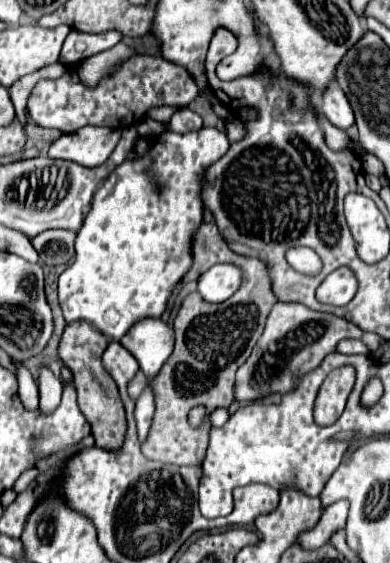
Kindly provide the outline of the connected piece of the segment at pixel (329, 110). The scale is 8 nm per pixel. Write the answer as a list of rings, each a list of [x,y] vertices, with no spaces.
[[[330,86],[322,96],[322,108],[324,116],[338,128],[348,130],[354,124],[354,112],[348,104],[346,94],[338,86]]]

